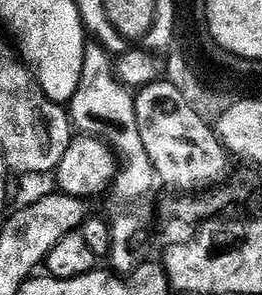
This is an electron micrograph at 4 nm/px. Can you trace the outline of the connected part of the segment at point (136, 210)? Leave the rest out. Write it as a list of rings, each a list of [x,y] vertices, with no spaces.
[[[98,41],[88,42],[82,61],[81,81],[78,82],[77,92],[69,104],[69,114],[78,132],[102,137],[120,161],[120,171],[113,184],[113,195],[124,205],[111,227],[111,265],[116,272],[123,275],[138,268],[141,261],[138,251],[133,249],[133,243],[145,227],[145,209],[136,203],[147,198],[154,185],[157,185],[155,169],[139,132],[135,107],[134,92],[119,80],[116,58],[112,52]]]

